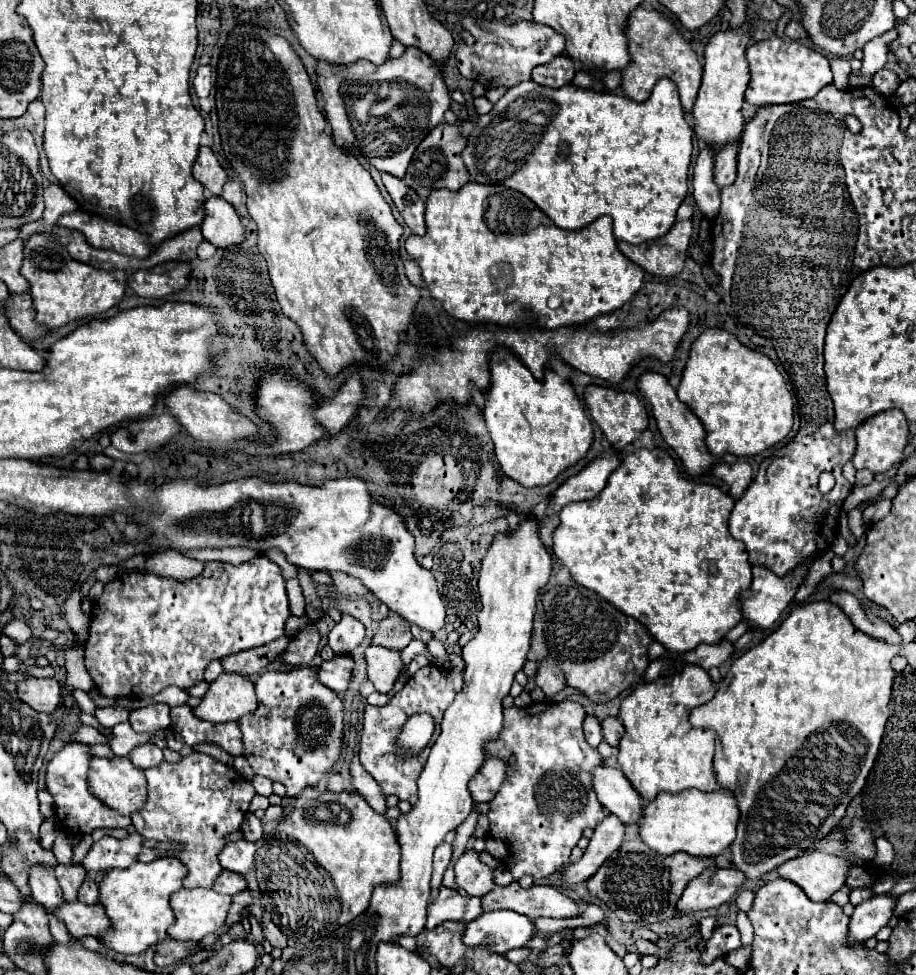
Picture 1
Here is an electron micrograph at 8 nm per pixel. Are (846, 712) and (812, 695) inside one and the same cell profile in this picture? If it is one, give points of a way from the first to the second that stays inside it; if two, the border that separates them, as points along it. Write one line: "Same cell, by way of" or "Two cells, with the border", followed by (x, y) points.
Same cell, by way of (832, 703)

